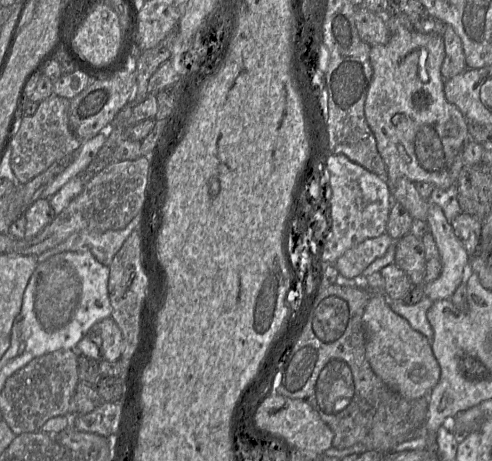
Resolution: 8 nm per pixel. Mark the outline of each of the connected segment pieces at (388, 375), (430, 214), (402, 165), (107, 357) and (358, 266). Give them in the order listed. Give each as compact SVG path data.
M370 292L362 315L367 359L376 375L390 388L408 399L428 396L440 379L441 368L435 358L431 341L414 330L387 302L383 292Z
M428 202L426 223L438 248L442 270L440 276L436 280L430 283L424 283L423 281L421 287L424 295L433 301L450 299L458 286L462 283L464 270L469 263L470 255L454 233L450 221L446 219L442 209L438 205Z
M396 30L388 43L371 46L369 58L373 76L365 100L364 114L387 168L386 181L407 178L414 183L428 182L440 189L447 189L456 183L463 167L463 148L469 130L462 112L445 97L445 79L441 74L444 57L441 35L414 30Z
M112 317L95 323L76 346L79 355L98 362L114 362L122 354L122 333Z
M387 233L366 239L352 247L334 263L339 274L345 278L360 279L364 270L377 258L382 257L396 240Z

